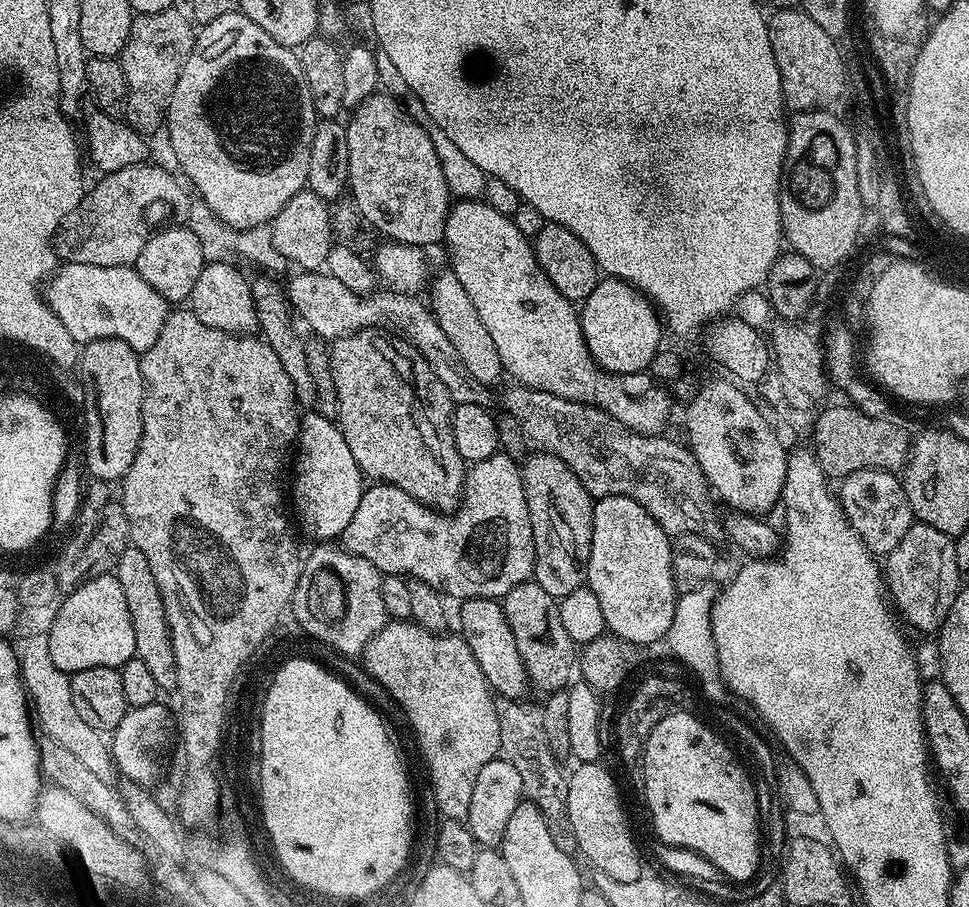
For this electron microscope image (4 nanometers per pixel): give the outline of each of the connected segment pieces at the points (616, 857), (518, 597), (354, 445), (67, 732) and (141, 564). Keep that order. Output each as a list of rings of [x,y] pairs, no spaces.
[[[603,763],[575,765],[576,769],[570,772],[568,779],[569,798],[568,798],[568,827],[570,836],[576,839],[576,844],[580,847],[582,855],[589,860],[591,867],[598,871],[608,874],[616,882],[636,881],[638,855],[633,852],[632,841],[629,840],[627,828],[624,824],[623,816],[620,813],[619,804],[616,801],[615,788],[611,780],[604,774]]]
[[[525,582],[507,592],[502,597],[502,603],[506,622],[510,622],[510,630],[514,630],[518,654],[522,658],[529,685],[543,694],[561,691],[573,679],[571,676],[572,672],[574,676],[574,665],[578,660],[578,646],[562,626],[557,597],[546,594],[546,590],[534,582]]]
[[[372,331],[352,332],[330,344],[332,357],[328,364],[332,367],[332,388],[336,391],[335,415],[346,438],[346,446],[350,446],[350,454],[354,454],[354,462],[358,462],[365,477],[395,484],[428,507],[451,514],[458,507],[458,501],[454,499],[454,482],[446,482],[438,464],[422,448],[422,442],[412,428],[412,424],[416,426],[422,420],[410,422],[410,392],[400,386],[402,376],[414,376],[424,370],[428,365],[426,358],[403,339],[393,338],[383,331]]]
[[[45,633],[39,635],[26,634],[18,658],[21,667],[21,680],[32,705],[37,723],[41,724],[43,735],[50,738],[71,754],[78,757],[88,769],[110,787],[115,787],[120,780],[120,774],[111,754],[111,747],[102,738],[103,733],[88,722],[83,721],[74,707],[71,697],[69,673],[58,669],[54,660],[50,658],[49,636]]]
[[[131,546],[124,548],[115,562],[114,575],[118,586],[122,586],[122,594],[126,594],[126,606],[130,606],[130,622],[134,626],[134,646],[136,647],[135,659],[146,662],[154,682],[158,682],[162,690],[175,689],[178,670],[174,666],[174,646],[166,622],[162,594],[158,590],[158,582],[154,582],[150,562],[146,562],[146,554]]]

